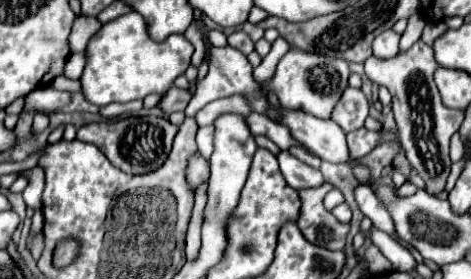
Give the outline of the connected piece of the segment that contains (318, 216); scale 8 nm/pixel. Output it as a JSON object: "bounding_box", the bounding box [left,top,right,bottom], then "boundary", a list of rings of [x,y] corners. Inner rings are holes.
{"bounding_box":[299,182,351,250],"boundary":[[[329,182],[317,186],[317,190],[299,190],[301,212],[299,212],[299,230],[315,246],[329,250],[343,250],[351,224],[337,222],[331,212],[325,210],[323,198],[333,190]]]}

